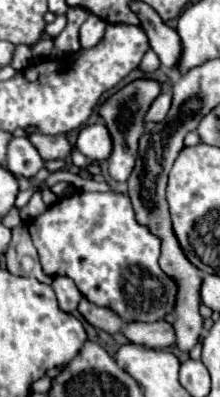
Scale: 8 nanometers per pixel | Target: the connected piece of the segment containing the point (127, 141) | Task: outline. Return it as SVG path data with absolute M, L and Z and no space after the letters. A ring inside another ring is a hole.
M140 77L140 79L134 79L128 85L124 85L108 101L104 101L100 105L98 115L104 121L110 137L112 137L112 153L108 159L108 171L112 175L112 179L126 181L130 177L130 173L134 171L134 165L138 159L138 141L146 133L146 113L160 93L162 93L160 81Z

